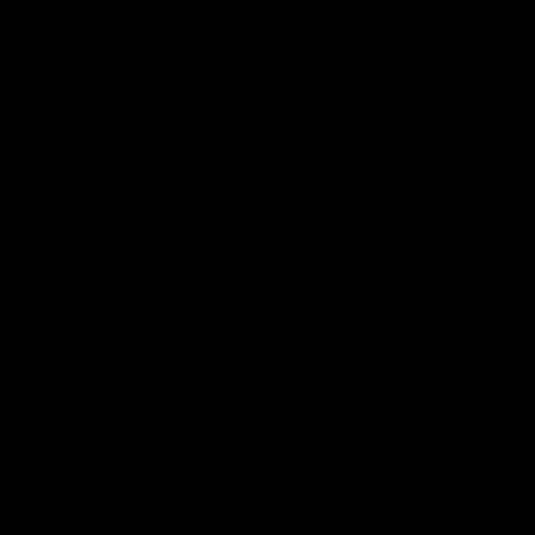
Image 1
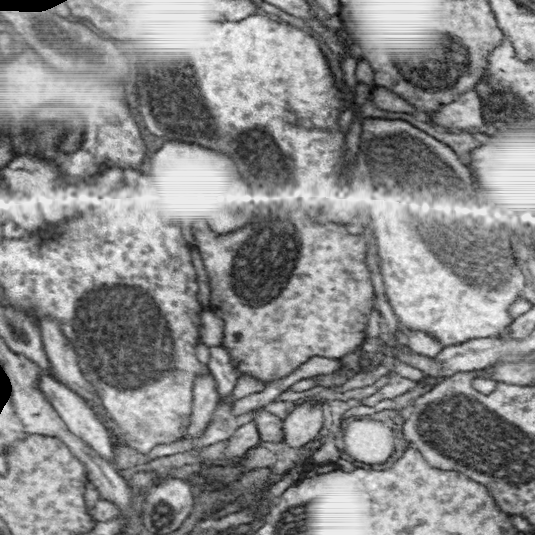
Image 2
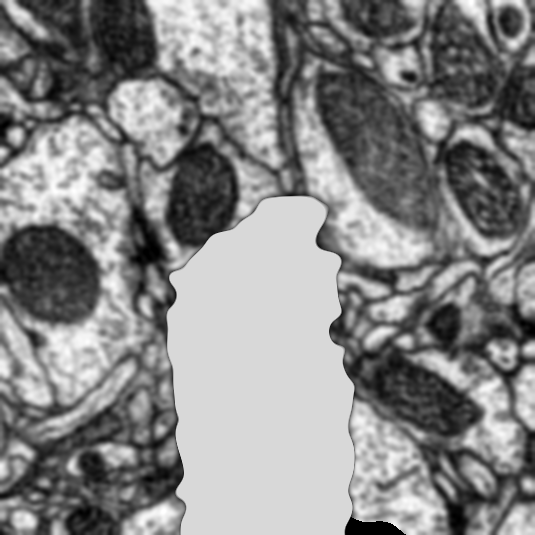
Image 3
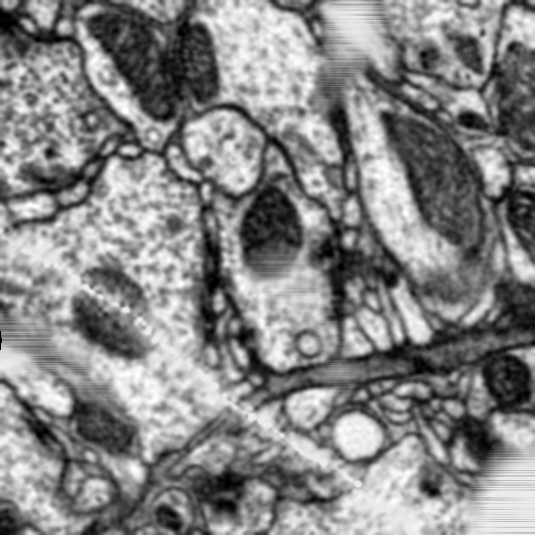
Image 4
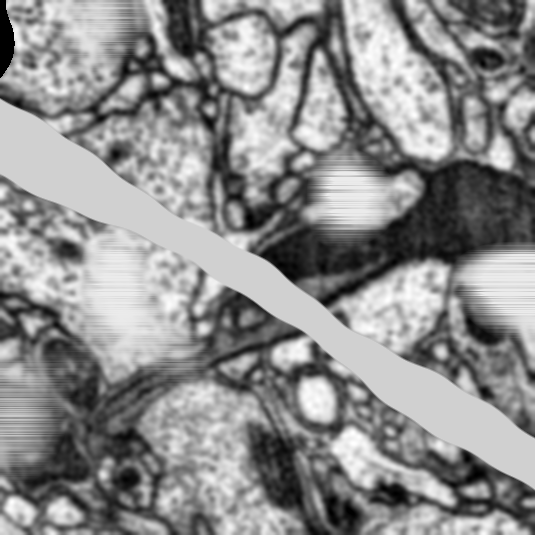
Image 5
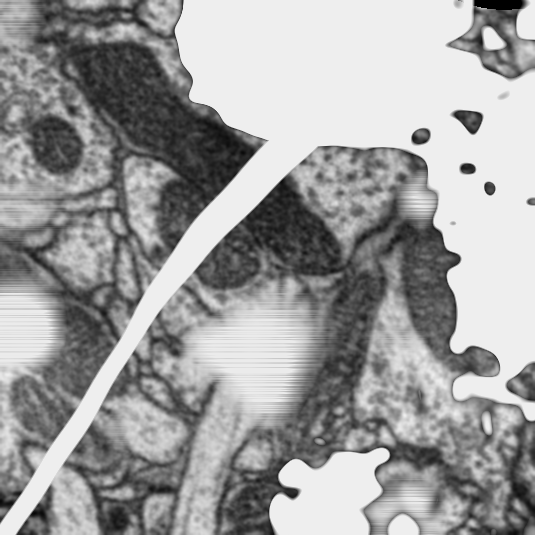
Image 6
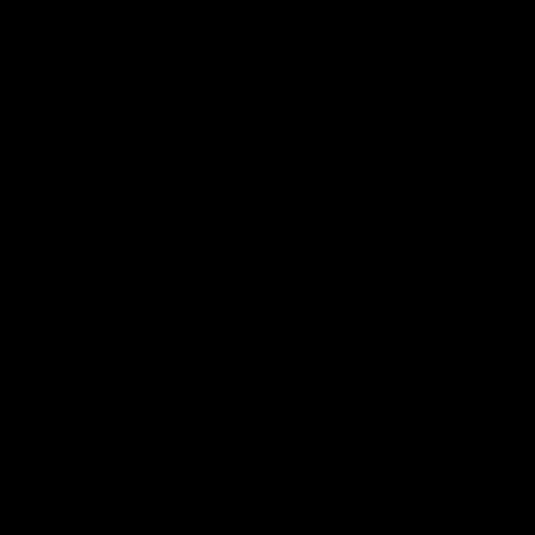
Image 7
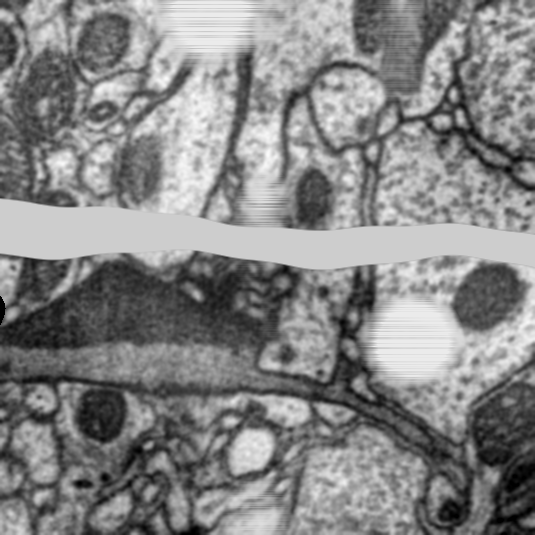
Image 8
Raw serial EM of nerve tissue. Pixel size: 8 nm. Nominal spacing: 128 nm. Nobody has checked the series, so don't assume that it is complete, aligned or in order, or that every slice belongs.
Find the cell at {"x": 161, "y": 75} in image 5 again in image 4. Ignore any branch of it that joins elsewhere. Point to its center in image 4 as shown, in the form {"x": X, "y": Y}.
{"x": 128, "y": 150}

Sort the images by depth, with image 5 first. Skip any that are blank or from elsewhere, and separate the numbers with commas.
5, 8, 4, 3, 2, 6

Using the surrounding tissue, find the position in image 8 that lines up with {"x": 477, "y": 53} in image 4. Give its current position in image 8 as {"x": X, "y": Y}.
{"x": 91, "y": 48}

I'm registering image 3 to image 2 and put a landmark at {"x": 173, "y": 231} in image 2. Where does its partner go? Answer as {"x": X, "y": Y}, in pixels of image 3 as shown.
{"x": 107, "y": 178}

